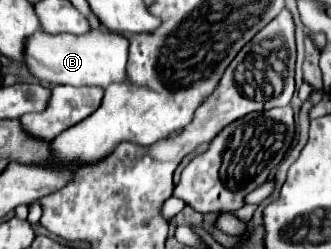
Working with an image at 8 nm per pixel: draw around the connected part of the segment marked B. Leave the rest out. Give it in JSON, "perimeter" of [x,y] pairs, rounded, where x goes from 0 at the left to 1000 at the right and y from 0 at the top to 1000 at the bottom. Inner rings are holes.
{"perimeter":[[[269,124],[263,141],[142,141],[106,133],[82,157],[76,245],[88,285],[130,325],[166,341],[221,341],[221,349],[323,349],[335,333],[384,325],[384,213],[390,165],[335,124]]]}

